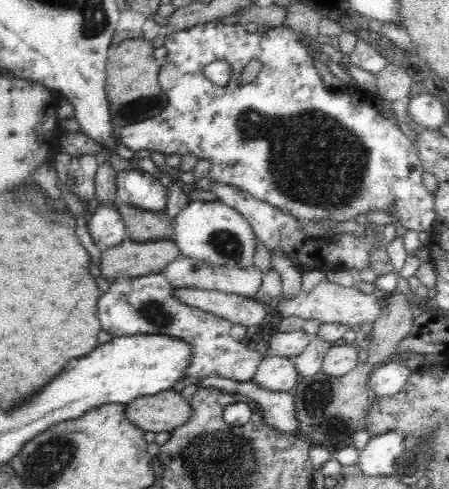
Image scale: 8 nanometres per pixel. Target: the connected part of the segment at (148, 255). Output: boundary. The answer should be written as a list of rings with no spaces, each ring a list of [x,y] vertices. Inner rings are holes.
[[[126,239],[115,247],[102,250],[98,267],[103,279],[116,281],[161,273],[177,257],[180,253],[172,240],[135,243]]]

